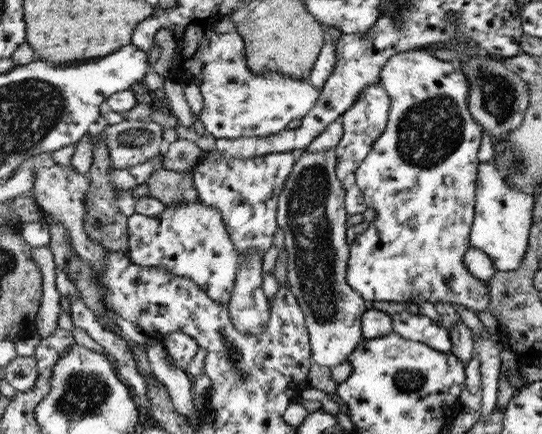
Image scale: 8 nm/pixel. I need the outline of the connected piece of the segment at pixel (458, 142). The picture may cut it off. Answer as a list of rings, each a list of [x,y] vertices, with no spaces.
[[[426,49],[404,51],[392,55],[380,71],[380,81],[389,85],[389,93],[393,93],[393,117],[389,117],[389,129],[385,128],[385,137],[377,141],[377,149],[365,157],[365,165],[357,168],[356,181],[361,181],[361,189],[365,189],[365,201],[369,201],[369,208],[373,208],[376,217],[367,231],[359,234],[352,243],[352,257],[348,261],[348,285],[356,290],[366,301],[380,304],[383,301],[397,303],[437,302],[451,305],[464,305],[473,309],[477,314],[490,308],[488,281],[475,279],[467,269],[463,256],[469,247],[469,231],[472,231],[473,209],[476,209],[475,189],[477,189],[477,169],[479,169],[479,147],[481,147],[481,125],[474,120],[470,112],[468,100],[470,97],[470,81],[453,61],[444,61],[430,55]]]

